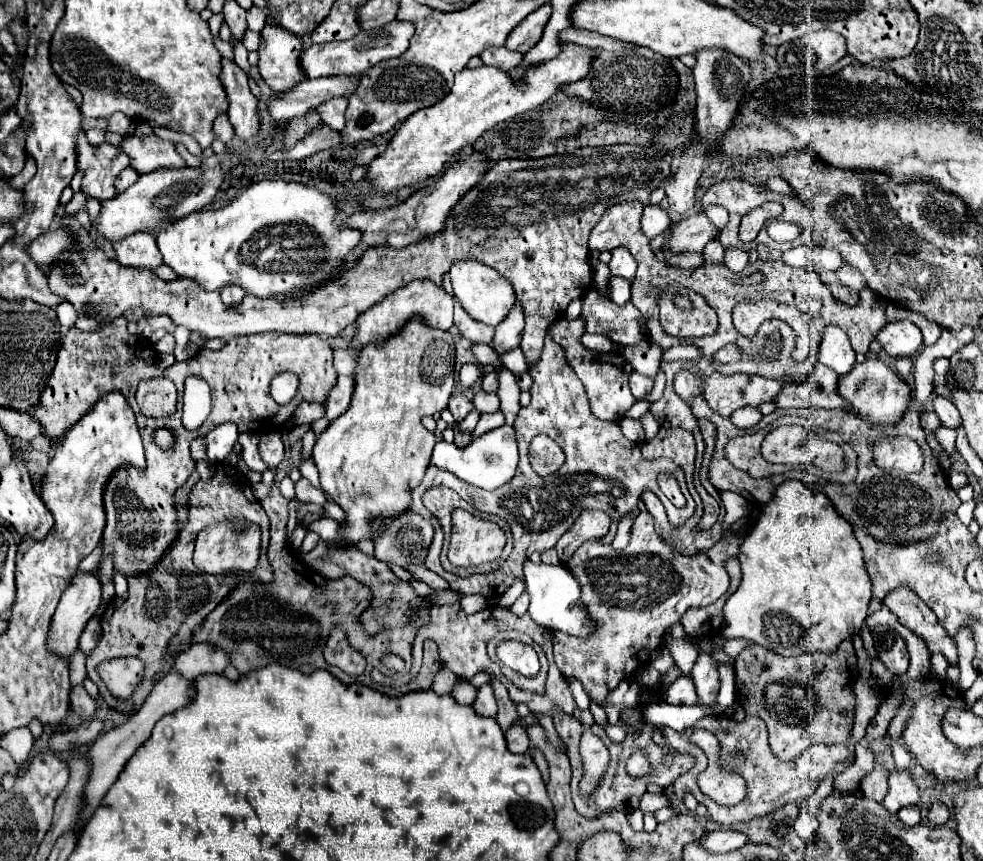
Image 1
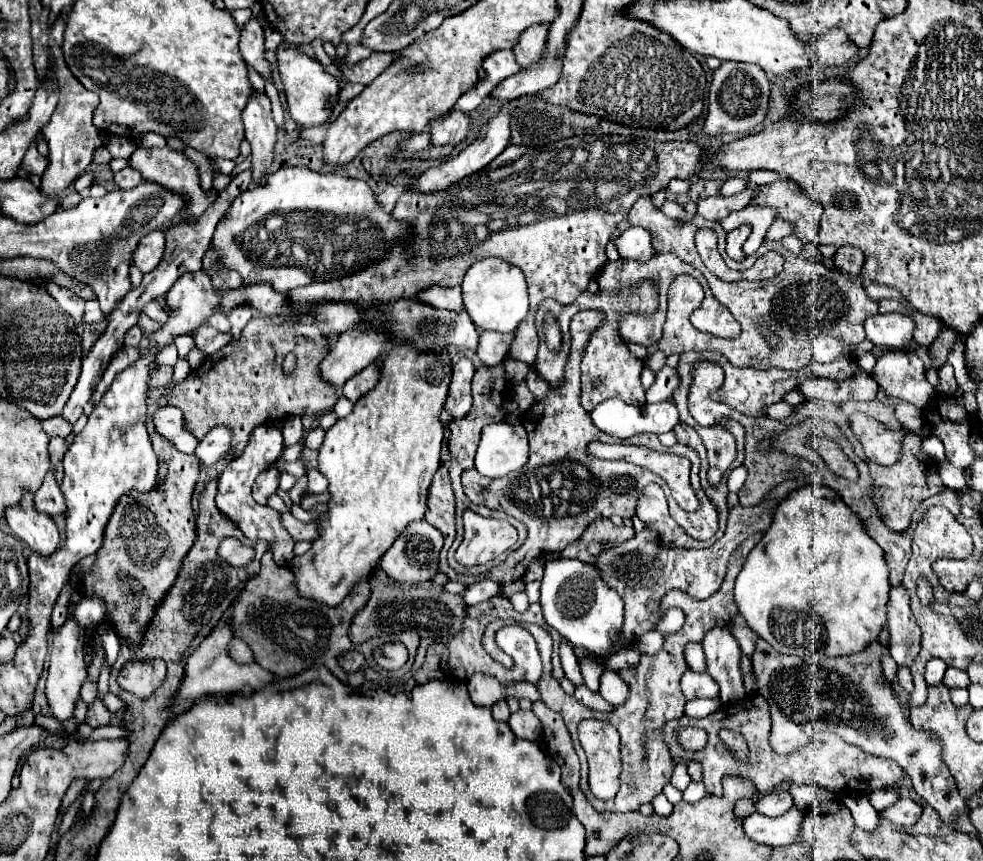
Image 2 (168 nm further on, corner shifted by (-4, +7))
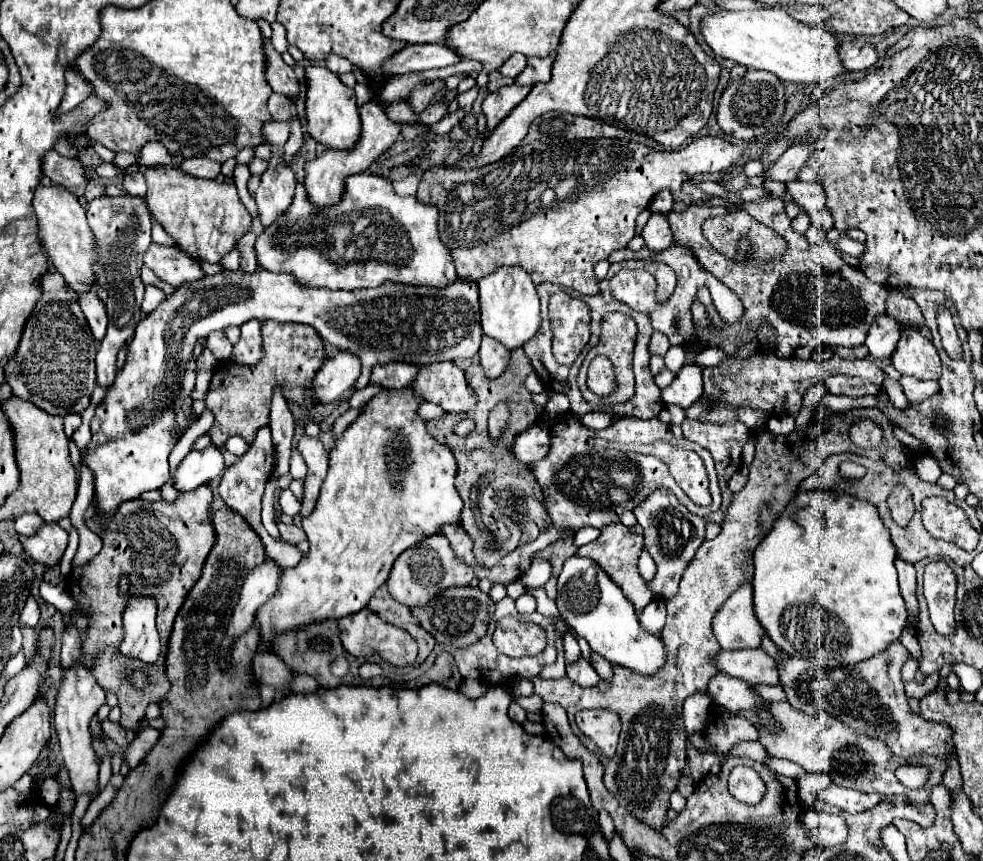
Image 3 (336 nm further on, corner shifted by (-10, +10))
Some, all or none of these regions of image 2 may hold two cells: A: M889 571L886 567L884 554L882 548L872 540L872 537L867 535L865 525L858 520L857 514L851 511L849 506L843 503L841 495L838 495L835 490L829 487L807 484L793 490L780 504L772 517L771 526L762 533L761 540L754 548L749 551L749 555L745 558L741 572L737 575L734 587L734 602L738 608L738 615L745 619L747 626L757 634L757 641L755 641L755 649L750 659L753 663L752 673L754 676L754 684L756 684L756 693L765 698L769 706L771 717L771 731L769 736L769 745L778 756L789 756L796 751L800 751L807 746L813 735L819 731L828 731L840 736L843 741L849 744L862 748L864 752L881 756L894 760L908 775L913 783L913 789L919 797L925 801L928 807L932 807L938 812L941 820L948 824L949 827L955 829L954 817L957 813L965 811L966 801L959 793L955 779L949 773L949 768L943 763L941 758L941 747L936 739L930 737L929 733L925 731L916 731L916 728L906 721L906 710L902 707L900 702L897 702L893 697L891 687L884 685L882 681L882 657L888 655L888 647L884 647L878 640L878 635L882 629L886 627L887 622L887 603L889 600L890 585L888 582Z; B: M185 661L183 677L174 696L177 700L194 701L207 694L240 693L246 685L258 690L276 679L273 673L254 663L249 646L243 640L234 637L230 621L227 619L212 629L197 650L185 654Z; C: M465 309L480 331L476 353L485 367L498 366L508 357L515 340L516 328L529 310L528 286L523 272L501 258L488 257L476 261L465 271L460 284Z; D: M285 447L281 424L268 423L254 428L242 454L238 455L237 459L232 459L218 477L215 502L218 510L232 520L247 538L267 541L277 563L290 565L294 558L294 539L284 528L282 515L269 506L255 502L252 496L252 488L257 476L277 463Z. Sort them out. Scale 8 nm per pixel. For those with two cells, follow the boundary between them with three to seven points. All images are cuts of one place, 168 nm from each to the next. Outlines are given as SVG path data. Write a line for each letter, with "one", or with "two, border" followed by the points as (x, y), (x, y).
A: two, border (758, 637), (778, 651), (800, 656), (814, 653), (847, 655), (876, 641)
B: two, border (234, 637), (228, 642), (225, 648), (226, 653), (237, 663), (253, 663)
C: two, border (480, 331), (487, 329), (501, 332), (515, 331)
D: one

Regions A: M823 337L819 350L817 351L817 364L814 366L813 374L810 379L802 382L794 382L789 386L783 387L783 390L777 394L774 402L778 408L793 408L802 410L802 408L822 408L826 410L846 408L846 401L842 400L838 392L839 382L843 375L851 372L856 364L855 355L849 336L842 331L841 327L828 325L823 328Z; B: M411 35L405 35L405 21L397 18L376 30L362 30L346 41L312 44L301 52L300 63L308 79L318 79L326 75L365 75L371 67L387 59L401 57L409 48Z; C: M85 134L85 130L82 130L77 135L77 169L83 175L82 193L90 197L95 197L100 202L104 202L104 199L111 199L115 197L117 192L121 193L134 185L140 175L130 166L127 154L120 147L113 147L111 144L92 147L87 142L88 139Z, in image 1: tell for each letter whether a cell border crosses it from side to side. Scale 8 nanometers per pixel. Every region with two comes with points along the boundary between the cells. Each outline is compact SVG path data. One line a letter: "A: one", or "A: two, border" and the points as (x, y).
A: two, border (817, 362), (825, 364), (841, 376)
B: one
C: two, border (130, 166), (127, 166), (114, 179), (114, 188), (117, 191)

